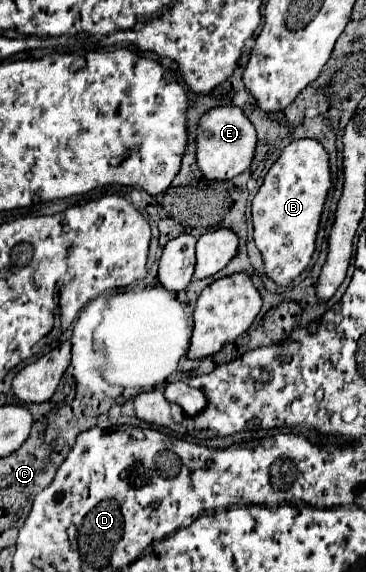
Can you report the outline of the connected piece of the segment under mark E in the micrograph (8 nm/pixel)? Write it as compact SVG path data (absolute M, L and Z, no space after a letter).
M219 106L215 110L209 110L199 118L197 124L197 170L209 178L209 180L231 180L237 174L245 172L253 160L257 134L249 118L243 114L243 110L235 106Z

